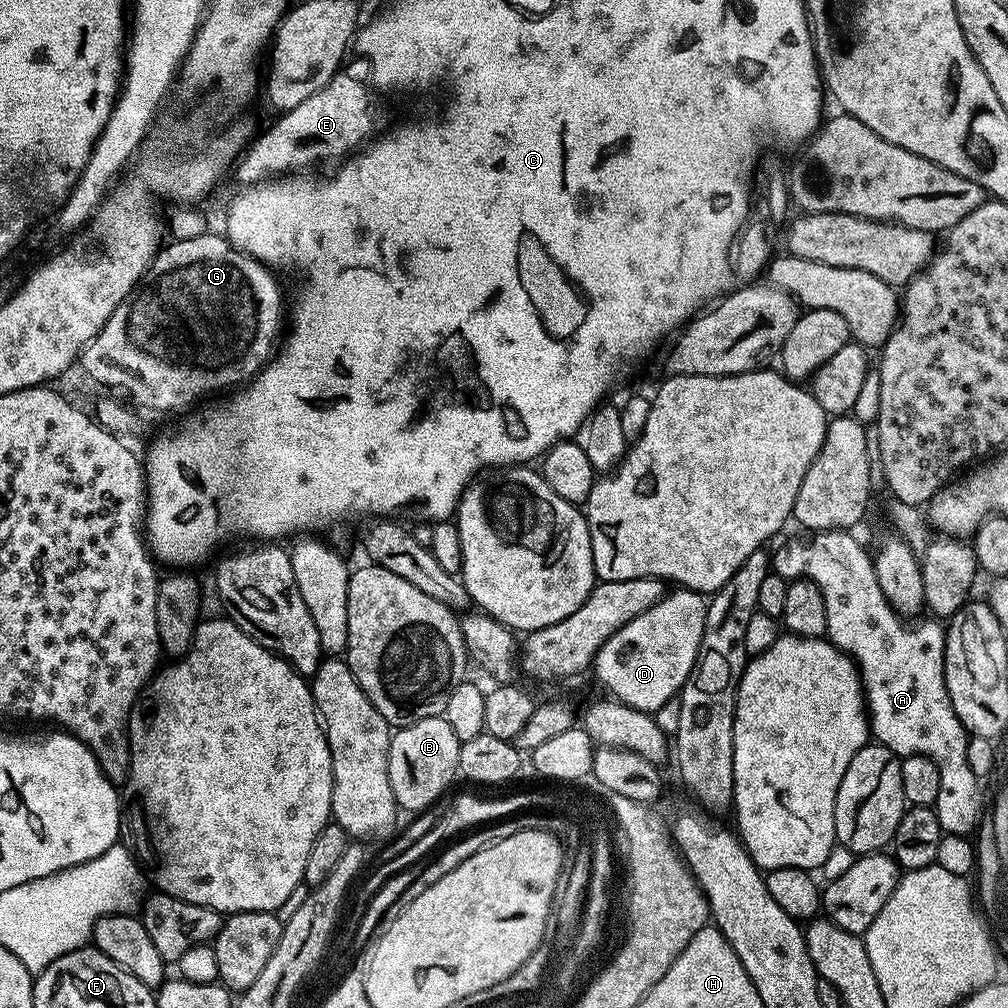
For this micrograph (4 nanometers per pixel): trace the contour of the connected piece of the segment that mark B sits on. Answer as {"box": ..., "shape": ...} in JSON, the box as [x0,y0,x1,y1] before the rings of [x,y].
{"box":[388,715,462,812],"shape":[[[443,715],[422,718],[422,722],[414,722],[405,728],[395,729],[388,741],[388,773],[390,786],[394,790],[394,798],[401,809],[408,812],[420,812],[428,808],[448,787],[452,779],[458,776],[458,754],[462,741],[450,730],[450,722],[444,720]]]}

